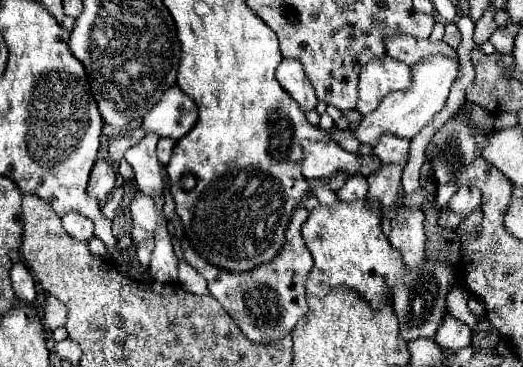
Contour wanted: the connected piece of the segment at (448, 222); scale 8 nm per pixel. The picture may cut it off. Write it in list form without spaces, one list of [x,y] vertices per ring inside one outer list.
[[[442,210],[442,212],[440,212],[438,224],[440,224],[442,228],[458,228],[460,222],[462,222],[460,214],[456,214],[456,212],[452,212],[452,210]]]

